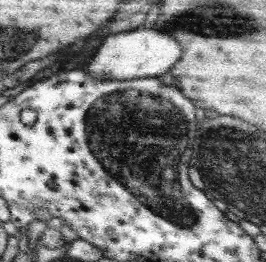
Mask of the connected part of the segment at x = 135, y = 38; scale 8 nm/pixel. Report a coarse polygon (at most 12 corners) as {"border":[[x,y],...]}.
{"border":[[139,26],[107,36],[84,66],[93,78],[157,77],[179,44]]}

